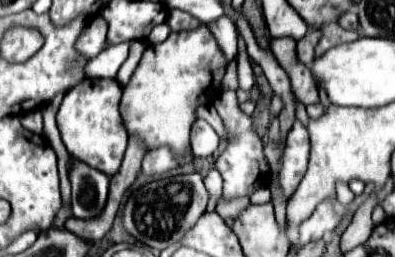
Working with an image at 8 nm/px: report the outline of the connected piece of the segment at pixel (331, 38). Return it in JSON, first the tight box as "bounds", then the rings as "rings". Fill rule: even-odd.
{"bounds":[317,23,359,57],"rings":[[[329,23],[329,27],[321,29],[321,39],[317,43],[317,55],[321,57],[327,49],[339,45],[339,43],[347,43],[347,41],[355,41],[359,37],[357,31],[343,31],[343,27],[339,23]]]}

